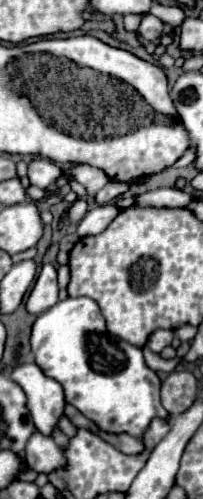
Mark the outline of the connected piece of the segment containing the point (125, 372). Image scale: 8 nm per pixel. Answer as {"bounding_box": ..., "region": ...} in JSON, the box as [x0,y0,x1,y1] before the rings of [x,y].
{"bounding_box":[30,297,170,437],"region":[[[68,297],[58,301],[50,309],[46,309],[32,325],[30,337],[32,353],[36,363],[48,373],[52,379],[60,381],[66,393],[66,401],[80,409],[88,419],[92,419],[100,429],[108,429],[110,433],[132,433],[132,437],[142,437],[144,429],[152,421],[152,417],[170,419],[166,409],[160,403],[160,379],[158,375],[144,363],[142,351],[138,347],[130,347],[128,343],[114,337],[104,323],[104,317],[98,305],[90,297]]]}

